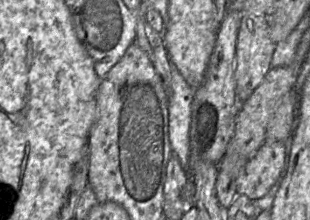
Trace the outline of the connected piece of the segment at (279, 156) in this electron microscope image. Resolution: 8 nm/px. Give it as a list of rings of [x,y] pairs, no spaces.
[[[265,141],[239,176],[238,194],[245,195],[252,201],[262,198],[280,178],[285,165],[285,143]]]

